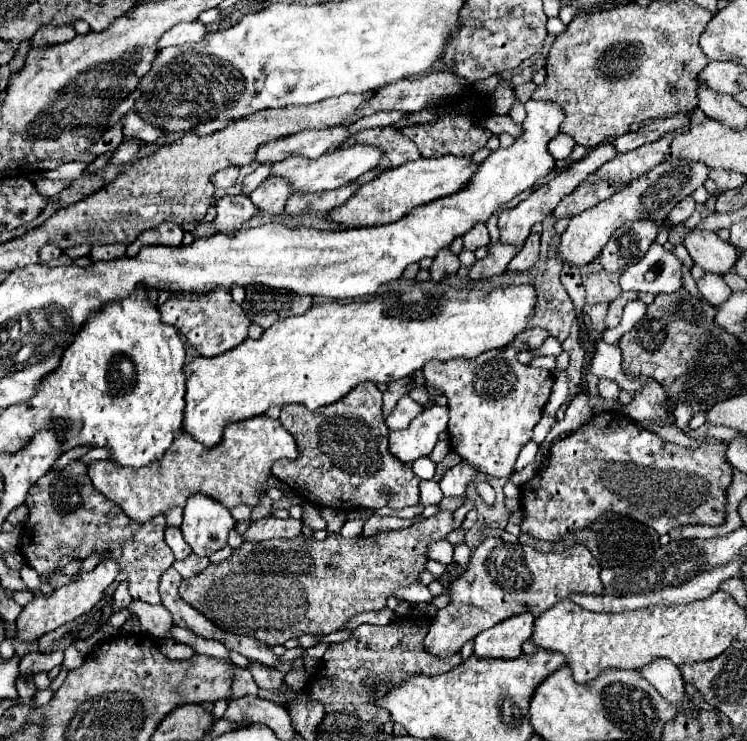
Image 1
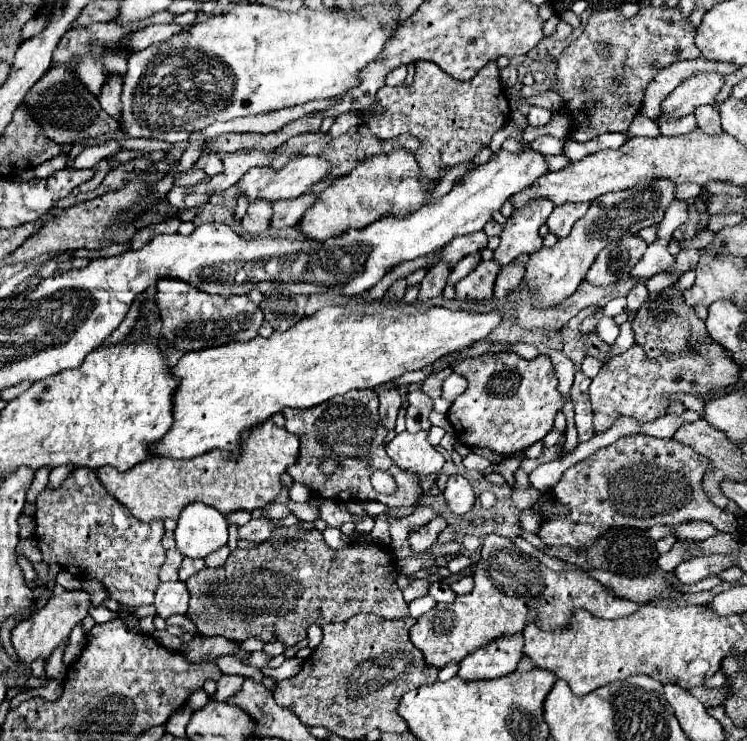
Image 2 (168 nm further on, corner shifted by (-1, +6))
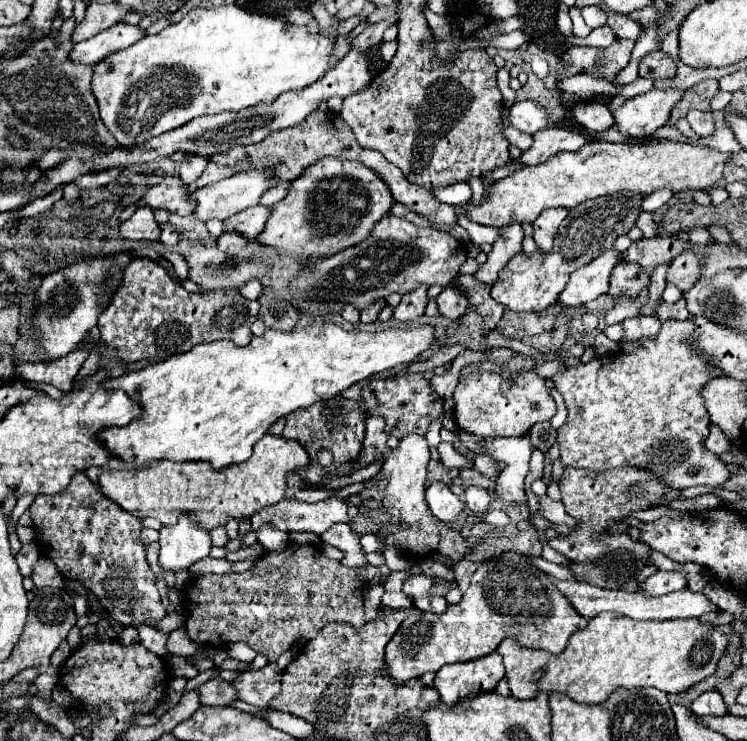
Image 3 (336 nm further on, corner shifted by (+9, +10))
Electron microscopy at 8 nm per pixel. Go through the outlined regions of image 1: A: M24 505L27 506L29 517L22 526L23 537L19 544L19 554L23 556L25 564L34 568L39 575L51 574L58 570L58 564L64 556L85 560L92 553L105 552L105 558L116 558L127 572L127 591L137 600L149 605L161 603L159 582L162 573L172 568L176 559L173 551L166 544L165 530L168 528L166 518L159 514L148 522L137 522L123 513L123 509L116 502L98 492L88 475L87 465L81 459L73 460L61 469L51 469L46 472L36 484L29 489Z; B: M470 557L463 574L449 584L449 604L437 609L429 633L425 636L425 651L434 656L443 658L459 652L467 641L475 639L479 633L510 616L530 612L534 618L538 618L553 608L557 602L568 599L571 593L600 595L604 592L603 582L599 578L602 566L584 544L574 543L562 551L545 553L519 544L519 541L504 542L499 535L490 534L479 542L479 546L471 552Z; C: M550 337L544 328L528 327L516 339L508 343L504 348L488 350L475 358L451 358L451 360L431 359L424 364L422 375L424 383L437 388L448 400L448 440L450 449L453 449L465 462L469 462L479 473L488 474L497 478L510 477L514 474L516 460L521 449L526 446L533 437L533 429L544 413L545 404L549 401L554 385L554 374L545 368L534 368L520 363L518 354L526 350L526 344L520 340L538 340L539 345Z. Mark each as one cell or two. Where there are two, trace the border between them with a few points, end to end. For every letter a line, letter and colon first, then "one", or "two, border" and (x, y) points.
A: one
B: one
C: one

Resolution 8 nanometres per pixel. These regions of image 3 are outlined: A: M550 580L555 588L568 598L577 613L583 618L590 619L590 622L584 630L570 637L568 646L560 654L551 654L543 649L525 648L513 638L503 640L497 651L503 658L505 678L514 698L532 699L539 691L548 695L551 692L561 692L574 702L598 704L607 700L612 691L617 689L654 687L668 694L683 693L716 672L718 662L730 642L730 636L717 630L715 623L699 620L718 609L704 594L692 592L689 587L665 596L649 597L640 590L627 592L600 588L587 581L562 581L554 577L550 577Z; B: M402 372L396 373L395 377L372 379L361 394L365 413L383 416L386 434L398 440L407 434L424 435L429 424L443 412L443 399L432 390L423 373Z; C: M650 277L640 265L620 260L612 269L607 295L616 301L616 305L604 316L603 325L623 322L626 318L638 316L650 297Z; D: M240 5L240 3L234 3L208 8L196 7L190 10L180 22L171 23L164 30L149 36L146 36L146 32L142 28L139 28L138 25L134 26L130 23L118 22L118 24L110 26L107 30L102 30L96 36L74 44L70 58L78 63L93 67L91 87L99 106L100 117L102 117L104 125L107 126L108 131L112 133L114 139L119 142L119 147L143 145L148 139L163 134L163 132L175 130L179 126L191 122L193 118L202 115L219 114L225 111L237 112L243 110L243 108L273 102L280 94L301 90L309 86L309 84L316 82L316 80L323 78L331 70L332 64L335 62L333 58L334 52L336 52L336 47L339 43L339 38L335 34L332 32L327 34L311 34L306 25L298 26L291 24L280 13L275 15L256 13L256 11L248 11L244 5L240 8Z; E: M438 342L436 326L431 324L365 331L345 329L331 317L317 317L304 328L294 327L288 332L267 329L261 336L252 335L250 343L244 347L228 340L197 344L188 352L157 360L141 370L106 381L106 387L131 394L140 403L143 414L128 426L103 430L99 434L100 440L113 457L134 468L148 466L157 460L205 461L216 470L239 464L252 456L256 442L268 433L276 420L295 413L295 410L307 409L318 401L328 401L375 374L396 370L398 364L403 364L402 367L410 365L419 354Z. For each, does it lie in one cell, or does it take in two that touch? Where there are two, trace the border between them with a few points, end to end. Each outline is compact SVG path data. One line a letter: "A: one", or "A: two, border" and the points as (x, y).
A: two, border (590, 619), (604, 610), (629, 616), (633, 619), (659, 620), (692, 617), (698, 619)
B: one
C: two, border (647, 288), (645, 287), (636, 296), (625, 296), (617, 302)
D: two, border (146, 36), (141, 37), (128, 47), (110, 53), (99, 61), (95, 67)
E: one

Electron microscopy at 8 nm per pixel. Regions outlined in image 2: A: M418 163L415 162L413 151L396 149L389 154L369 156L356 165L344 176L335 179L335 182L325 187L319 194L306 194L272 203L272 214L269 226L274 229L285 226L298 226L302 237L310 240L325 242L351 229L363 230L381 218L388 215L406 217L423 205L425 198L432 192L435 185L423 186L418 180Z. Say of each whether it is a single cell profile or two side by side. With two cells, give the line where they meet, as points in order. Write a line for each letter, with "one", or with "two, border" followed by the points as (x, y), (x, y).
A: two, border (316, 194), (313, 202), (295, 225)

